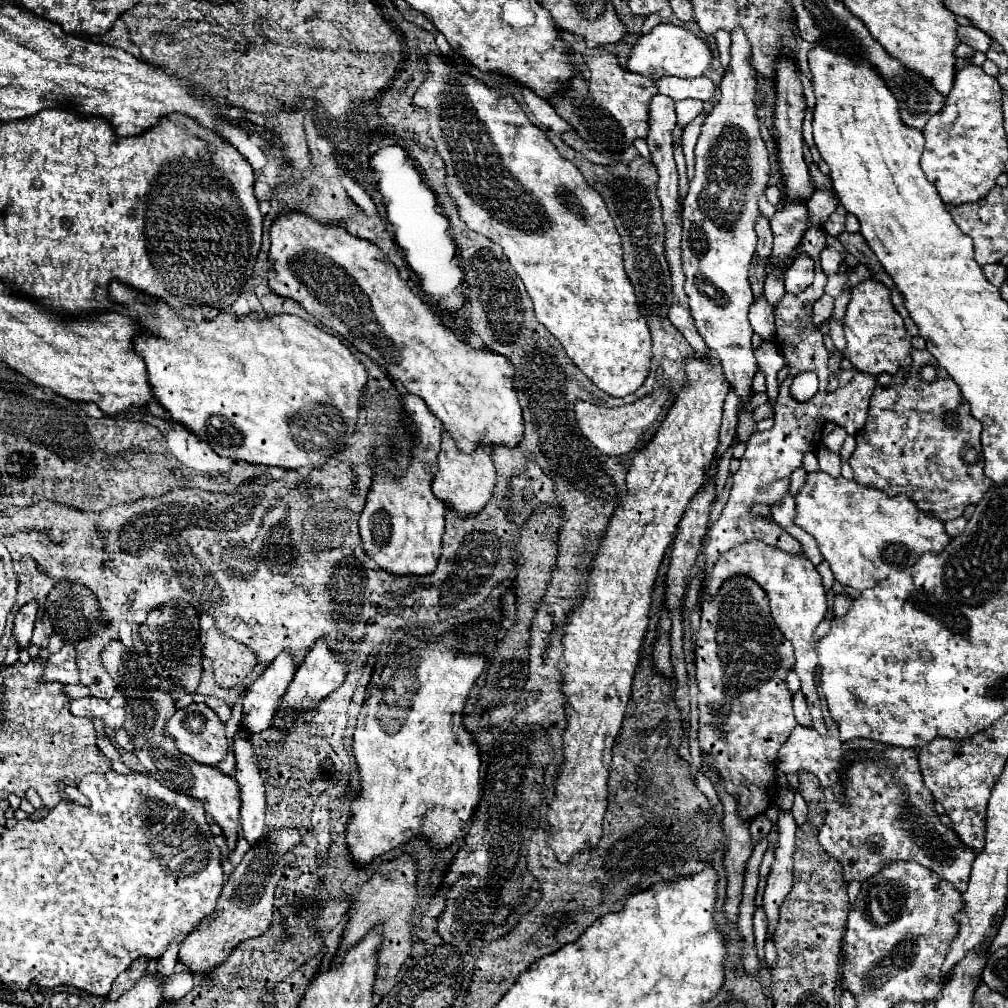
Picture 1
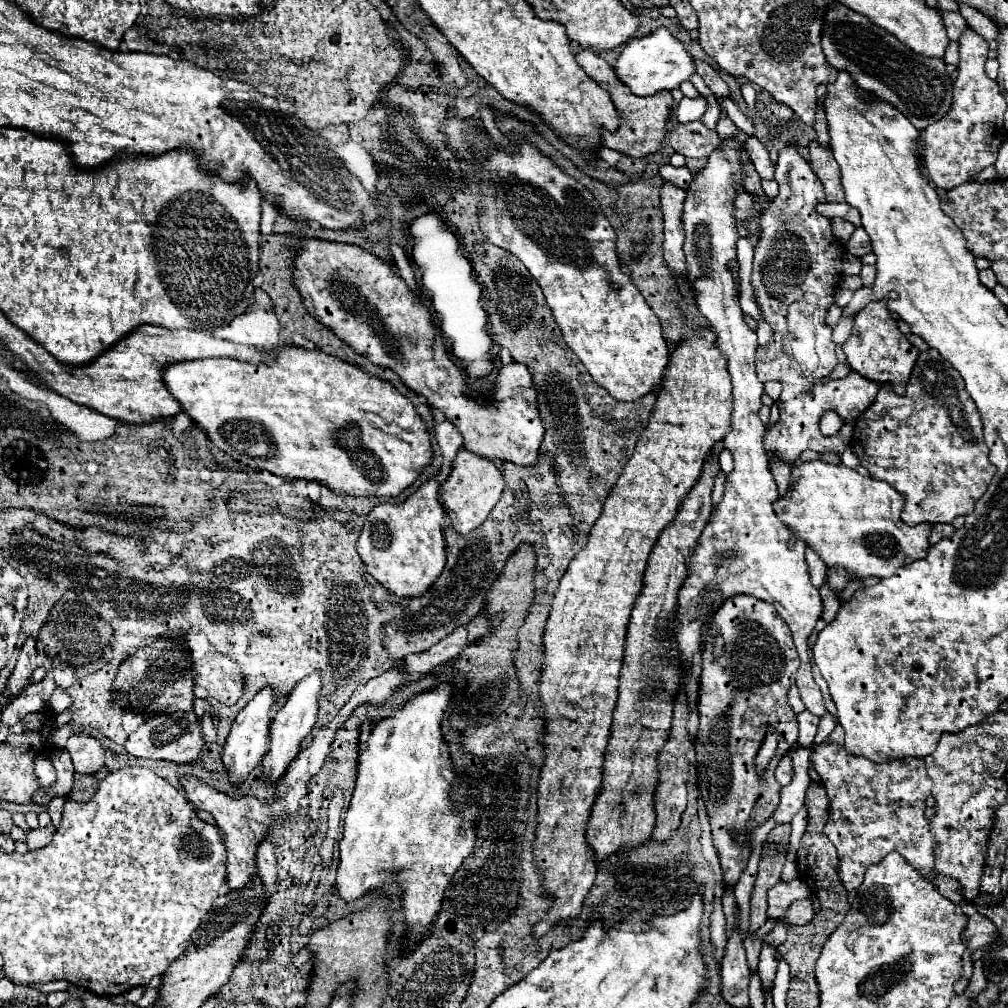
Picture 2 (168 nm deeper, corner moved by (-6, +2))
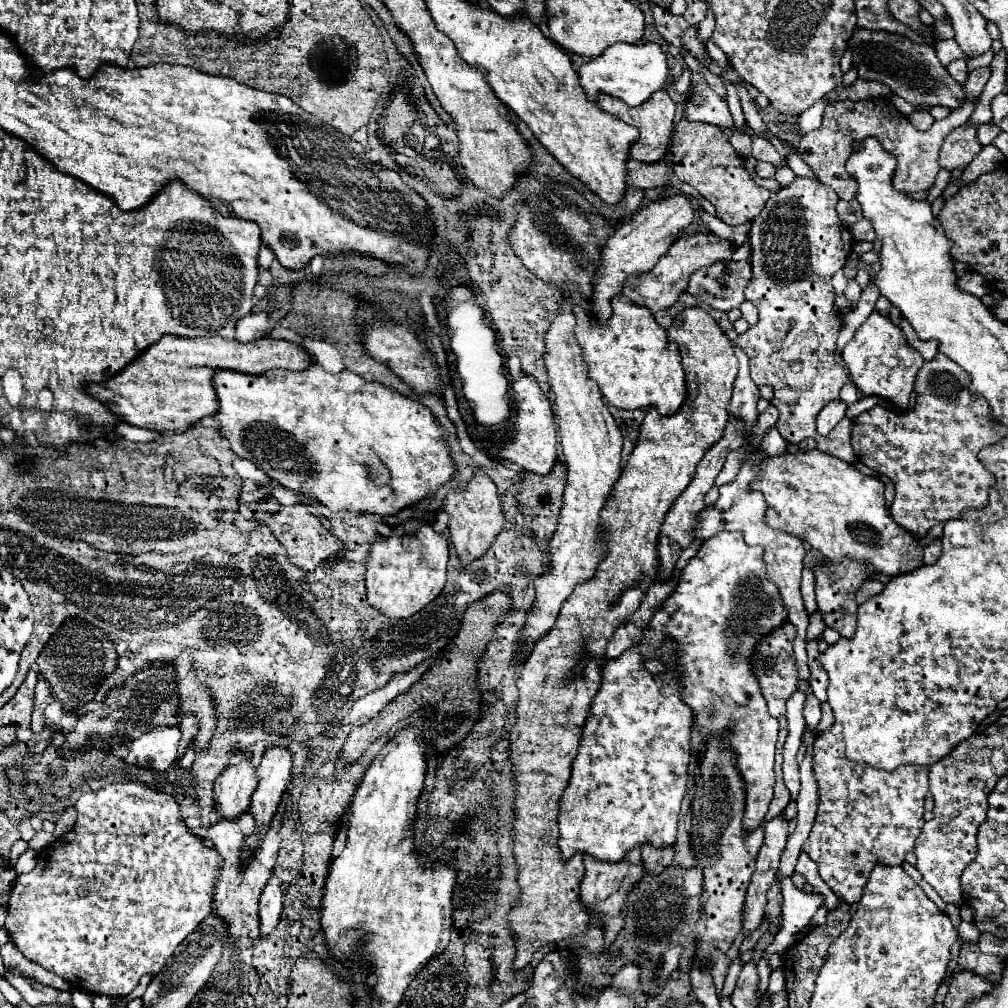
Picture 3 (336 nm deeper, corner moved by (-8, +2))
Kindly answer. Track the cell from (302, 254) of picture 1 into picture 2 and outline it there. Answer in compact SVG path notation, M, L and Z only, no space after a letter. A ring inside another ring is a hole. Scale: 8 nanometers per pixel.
M299 238L299 250L293 260L293 284L303 298L303 304L311 316L315 316L321 324L331 328L341 340L345 340L357 354L369 356L369 360L377 366L391 368L407 388L415 394L425 396L429 406L441 410L445 418L461 432L463 446L483 458L489 460L509 460L519 466L531 466L537 462L539 446L543 440L543 424L537 410L537 394L531 382L529 368L519 362L511 362L501 366L495 384L493 398L487 402L477 402L467 394L467 374L463 368L455 364L451 358L441 334L433 332L431 312L425 304L421 304L419 296L409 290L405 280L397 276L389 262L379 256L363 250L355 244L329 242L319 238Z

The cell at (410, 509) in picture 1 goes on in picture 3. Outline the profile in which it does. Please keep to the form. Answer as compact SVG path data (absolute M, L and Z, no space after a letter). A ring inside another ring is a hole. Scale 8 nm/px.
M411 520L403 526L397 526L395 530L397 530L397 534L393 534L391 538L379 538L371 546L365 568L367 568L367 602L369 602L369 606L379 610L387 618L399 620L399 618L409 618L409 616L417 614L429 602L433 602L437 598L437 594L441 594L441 590L445 586L445 566L447 566L449 550L447 550L447 540L443 538L443 534L437 534L429 522L421 524L421 522ZM421 526L423 526L423 534L413 534Z

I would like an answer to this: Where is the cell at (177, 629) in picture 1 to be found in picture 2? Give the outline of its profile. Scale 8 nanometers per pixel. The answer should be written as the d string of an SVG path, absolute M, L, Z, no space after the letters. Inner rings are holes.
M181 636L159 638L151 644L137 648L131 660L119 666L115 678L115 692L127 694L133 710L145 712L177 712L177 710L193 710L195 702L195 680L193 680L193 660L191 652Z

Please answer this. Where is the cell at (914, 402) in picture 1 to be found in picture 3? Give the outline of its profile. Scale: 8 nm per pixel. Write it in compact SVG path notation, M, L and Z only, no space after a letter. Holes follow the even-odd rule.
M943 354L923 364L917 376L917 384L925 384L925 388L935 390L917 394L913 410L903 414L891 412L883 406L875 406L863 412L853 420L851 446L859 462L885 474L895 484L895 500L891 504L893 520L913 534L927 536L927 532L937 522L959 518L963 510L981 508L989 502L989 488L995 486L995 478L981 466L977 454L981 448L997 442L997 438L1005 434L1005 428L993 426L993 422L989 422L989 408L985 406L985 400L969 390L969 374L965 374L961 366L949 362L949 358Z

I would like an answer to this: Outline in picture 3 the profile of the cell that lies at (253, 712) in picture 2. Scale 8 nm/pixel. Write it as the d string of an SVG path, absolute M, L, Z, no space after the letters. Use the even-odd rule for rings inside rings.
M231 754L237 764L231 764L213 784L215 810L221 818L233 820L249 810L251 794L257 786L251 754Z

